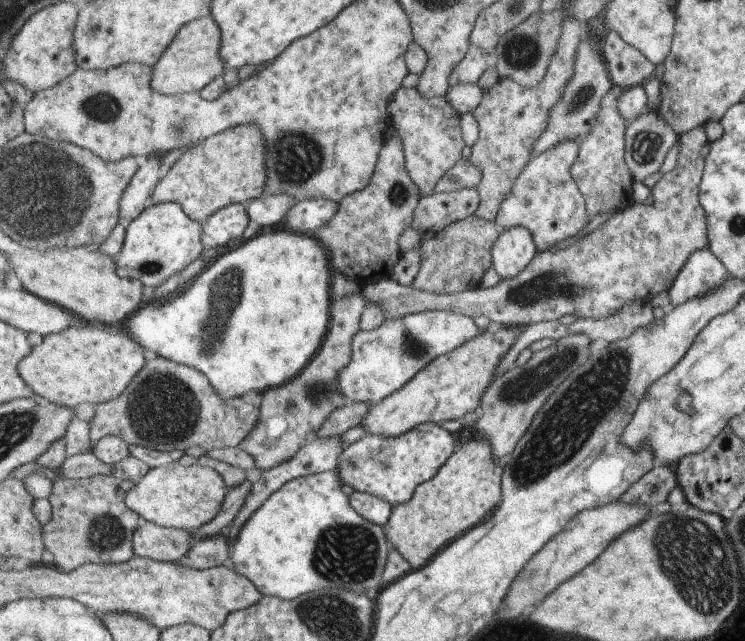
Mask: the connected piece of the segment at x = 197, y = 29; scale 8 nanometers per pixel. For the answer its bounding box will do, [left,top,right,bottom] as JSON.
[151,16,227,96]

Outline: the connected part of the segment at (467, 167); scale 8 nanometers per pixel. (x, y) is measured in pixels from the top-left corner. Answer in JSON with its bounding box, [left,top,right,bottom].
[437,158,483,194]

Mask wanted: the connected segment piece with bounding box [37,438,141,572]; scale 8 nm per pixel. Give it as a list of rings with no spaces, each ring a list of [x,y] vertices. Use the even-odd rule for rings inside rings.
[[[65,438],[57,440],[37,464],[57,472],[55,492],[49,498],[51,518],[43,524],[43,540],[53,554],[53,566],[61,572],[73,572],[85,564],[127,564],[137,556],[135,532],[141,516],[127,506],[127,494],[135,488],[131,482],[117,480],[117,476],[95,476],[85,480],[71,480],[61,476],[61,468],[67,460]]]

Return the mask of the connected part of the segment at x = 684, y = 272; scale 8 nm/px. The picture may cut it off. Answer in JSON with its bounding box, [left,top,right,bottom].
[669,246,727,308]

